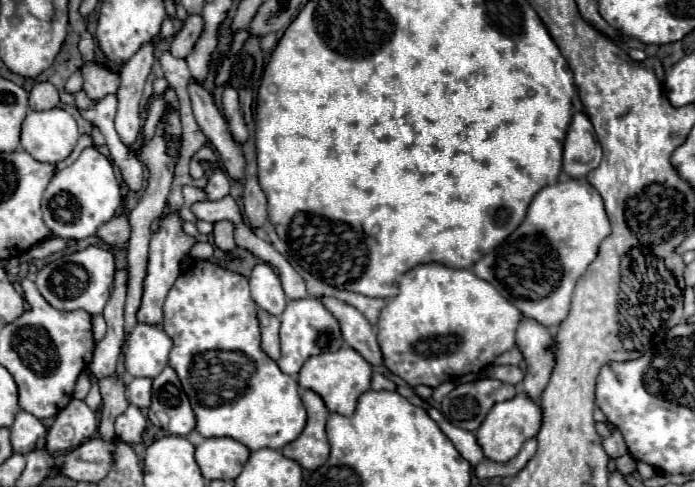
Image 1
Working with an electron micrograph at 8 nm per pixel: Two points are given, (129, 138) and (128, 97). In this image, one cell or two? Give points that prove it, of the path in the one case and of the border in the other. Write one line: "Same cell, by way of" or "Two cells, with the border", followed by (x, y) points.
Same cell, by way of (127, 134)

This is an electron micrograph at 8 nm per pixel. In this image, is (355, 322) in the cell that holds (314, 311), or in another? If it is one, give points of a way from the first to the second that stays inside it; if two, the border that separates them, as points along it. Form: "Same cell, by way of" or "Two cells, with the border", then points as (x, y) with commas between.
Two cells, with the border (319, 297), (325, 308), (339, 321), (347, 346)

